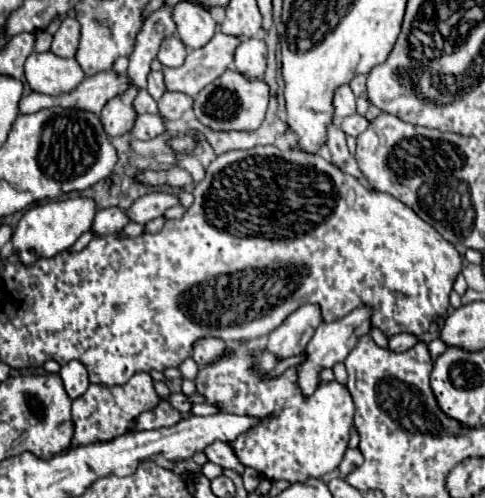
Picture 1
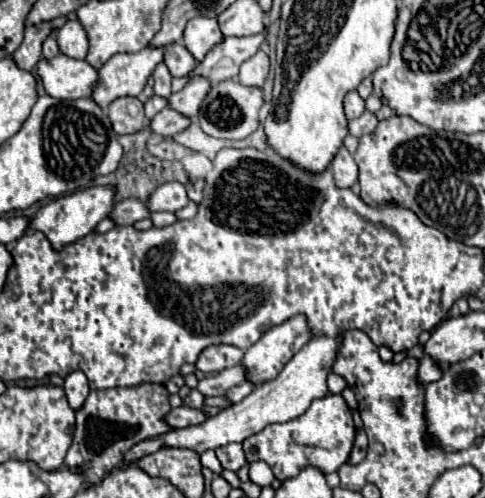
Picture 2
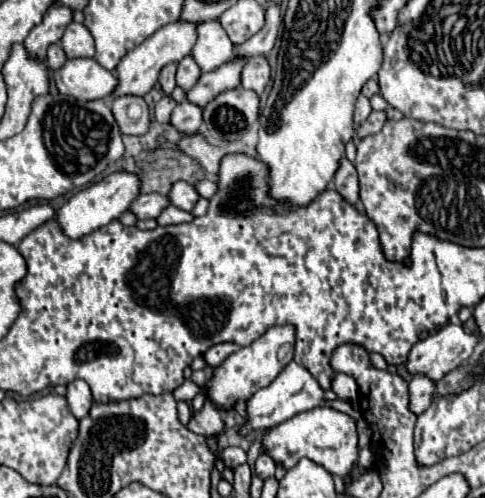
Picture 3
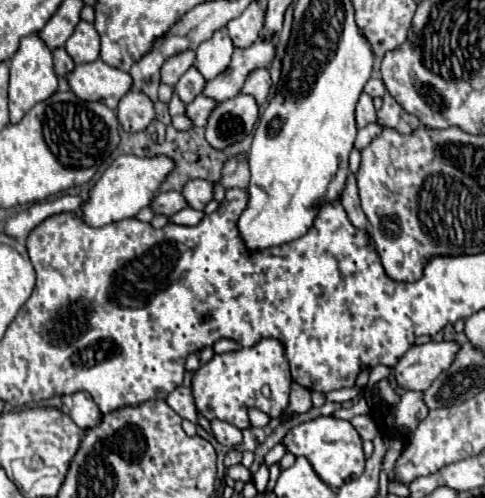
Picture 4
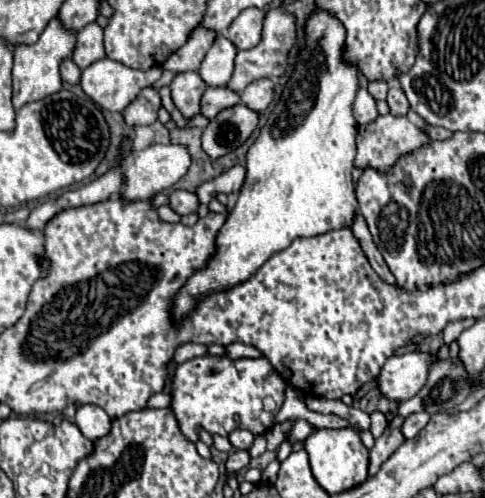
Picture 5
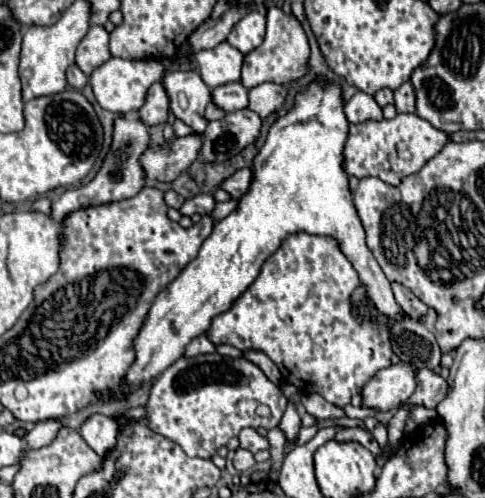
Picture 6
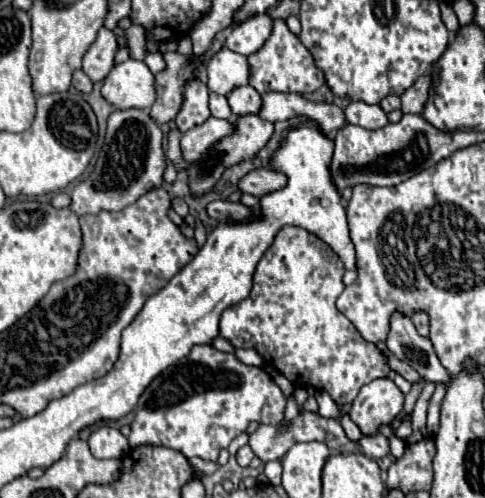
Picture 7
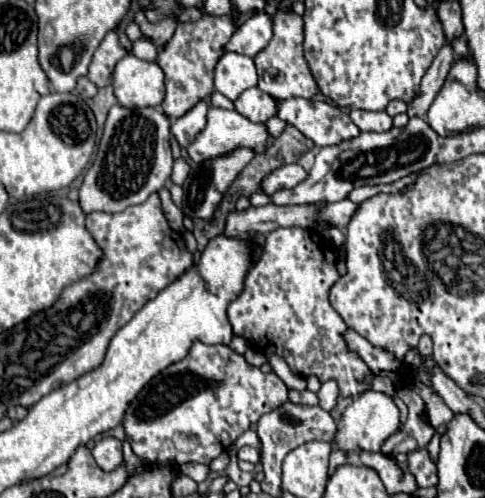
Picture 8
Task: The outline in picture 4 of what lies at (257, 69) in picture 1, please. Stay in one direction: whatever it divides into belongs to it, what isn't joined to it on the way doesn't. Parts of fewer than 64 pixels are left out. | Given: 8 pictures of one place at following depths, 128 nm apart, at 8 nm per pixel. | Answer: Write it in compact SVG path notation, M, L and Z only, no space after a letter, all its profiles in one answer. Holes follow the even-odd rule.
M264 68L262 70L254 70L248 76L248 80L246 80L244 88L242 88L242 94L250 94L250 96L254 96L256 104L262 104L268 98L270 84L272 84L272 80L270 80L268 70L264 70Z

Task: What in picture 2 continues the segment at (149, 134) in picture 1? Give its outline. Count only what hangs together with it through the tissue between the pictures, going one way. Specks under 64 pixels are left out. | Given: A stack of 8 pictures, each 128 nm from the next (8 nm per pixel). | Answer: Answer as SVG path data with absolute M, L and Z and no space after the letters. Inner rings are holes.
M164 108L160 114L154 116L150 126L156 134L170 138L170 136L186 130L190 126L190 122L192 120L188 120L188 116L180 116L180 112L176 112L172 108Z

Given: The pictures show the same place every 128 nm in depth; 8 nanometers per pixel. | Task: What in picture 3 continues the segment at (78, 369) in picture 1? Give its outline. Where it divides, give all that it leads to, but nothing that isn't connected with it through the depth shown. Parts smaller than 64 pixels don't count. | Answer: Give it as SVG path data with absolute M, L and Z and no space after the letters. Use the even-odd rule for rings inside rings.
M76 380L68 386L68 394L66 394L66 400L68 400L68 406L70 406L70 412L74 414L76 420L82 420L84 416L88 416L94 400L92 400L92 394L90 394L90 388L84 380Z

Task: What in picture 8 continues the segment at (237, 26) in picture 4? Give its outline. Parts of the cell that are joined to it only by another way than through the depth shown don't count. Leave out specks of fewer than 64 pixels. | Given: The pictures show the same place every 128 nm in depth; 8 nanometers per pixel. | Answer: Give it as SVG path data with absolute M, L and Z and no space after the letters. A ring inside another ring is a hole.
M256 12L244 20L232 34L230 42L224 46L230 52L238 52L254 58L272 38L272 20L266 12Z

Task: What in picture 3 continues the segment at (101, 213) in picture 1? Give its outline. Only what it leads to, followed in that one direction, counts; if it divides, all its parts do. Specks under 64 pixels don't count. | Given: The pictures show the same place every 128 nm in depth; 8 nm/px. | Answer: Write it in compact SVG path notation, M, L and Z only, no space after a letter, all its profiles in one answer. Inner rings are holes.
M152 192L152 194L140 194L132 202L130 210L138 216L138 220L144 220L144 218L158 218L160 212L168 206L170 206L168 196L160 196L158 192Z

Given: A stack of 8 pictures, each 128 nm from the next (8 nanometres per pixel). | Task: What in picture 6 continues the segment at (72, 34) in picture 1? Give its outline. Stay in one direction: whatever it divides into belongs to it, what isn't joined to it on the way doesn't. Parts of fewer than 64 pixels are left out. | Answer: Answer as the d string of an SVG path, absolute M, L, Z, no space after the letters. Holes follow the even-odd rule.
M92 24L86 38L78 44L76 66L86 76L90 76L100 64L104 64L110 58L112 58L112 54L108 50L108 32L104 30L104 26Z

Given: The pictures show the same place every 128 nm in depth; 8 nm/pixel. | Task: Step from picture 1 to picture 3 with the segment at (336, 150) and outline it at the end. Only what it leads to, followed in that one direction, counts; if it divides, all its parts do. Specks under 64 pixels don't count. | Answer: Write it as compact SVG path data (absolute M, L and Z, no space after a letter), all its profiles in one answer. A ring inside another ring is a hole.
M342 158L340 160L340 168L334 176L334 190L344 196L352 206L358 204L358 176L356 176L356 168Z

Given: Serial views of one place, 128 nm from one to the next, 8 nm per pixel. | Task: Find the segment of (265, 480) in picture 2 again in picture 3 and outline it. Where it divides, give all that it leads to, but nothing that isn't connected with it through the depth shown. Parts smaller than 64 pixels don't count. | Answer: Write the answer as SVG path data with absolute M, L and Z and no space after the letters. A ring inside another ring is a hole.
M262 452L256 460L256 474L260 478L268 478L268 476L274 474L274 470L276 470L276 462L266 452Z

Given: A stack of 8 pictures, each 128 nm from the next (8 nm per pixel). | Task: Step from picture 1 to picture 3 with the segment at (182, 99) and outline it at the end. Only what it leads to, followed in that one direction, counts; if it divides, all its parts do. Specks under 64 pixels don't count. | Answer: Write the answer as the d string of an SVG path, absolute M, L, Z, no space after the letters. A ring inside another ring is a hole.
M234 58L234 60L226 62L224 66L220 66L218 70L202 74L198 84L188 92L186 98L204 108L220 92L238 88L240 86L240 74L242 74L242 68L246 62L248 62L248 58Z

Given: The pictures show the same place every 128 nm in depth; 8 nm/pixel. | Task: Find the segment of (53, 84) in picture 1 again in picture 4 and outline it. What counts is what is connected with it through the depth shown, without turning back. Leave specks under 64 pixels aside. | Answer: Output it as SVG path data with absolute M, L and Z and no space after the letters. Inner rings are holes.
M102 60L80 64L68 76L72 92L88 102L102 102L116 110L120 98L132 90L132 76L128 72L108 66Z

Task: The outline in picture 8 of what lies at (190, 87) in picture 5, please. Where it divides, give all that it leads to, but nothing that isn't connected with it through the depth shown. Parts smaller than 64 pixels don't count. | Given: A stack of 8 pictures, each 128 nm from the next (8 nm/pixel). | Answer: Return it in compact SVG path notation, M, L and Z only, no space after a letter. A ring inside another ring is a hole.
M140 38L140 40L136 40L132 44L132 54L142 58L142 60L156 60L158 50L156 50L156 46L152 42L148 42L146 38ZM198 102L190 112L180 116L172 124L172 134L182 148L188 148L188 144L192 144L192 140L196 140L196 132L200 132L200 128L204 128L206 110L208 110L206 102Z

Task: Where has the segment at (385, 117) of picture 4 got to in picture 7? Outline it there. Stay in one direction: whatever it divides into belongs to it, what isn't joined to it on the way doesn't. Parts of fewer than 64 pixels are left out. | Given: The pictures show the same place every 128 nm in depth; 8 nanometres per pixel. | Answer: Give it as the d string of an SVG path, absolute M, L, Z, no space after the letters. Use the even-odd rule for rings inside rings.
M424 74L420 76L402 96L402 112L404 114L422 114L424 110L424 100L428 100L428 92L432 86L432 76Z

